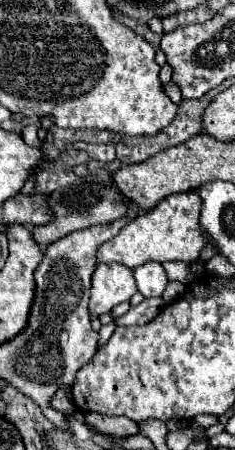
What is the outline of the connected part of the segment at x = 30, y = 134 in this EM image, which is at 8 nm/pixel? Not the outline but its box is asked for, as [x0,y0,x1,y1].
[21,125,41,147]

